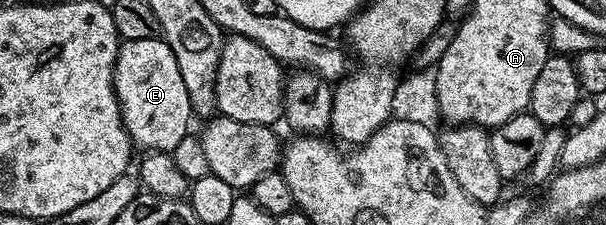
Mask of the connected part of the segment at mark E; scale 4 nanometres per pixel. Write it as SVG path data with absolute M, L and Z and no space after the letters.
M161 38L124 40L117 47L113 87L121 105L121 115L134 147L145 152L171 152L183 136L190 133L189 118L194 117L187 84L179 73L175 52Z

